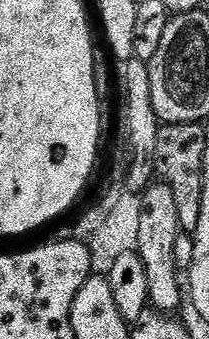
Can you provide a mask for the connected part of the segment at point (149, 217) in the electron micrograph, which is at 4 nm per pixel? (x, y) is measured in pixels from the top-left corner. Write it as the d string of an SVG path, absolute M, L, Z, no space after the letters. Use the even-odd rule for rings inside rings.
M154 182L140 196L140 232L137 254L144 264L144 275L148 278L148 298L151 309L167 314L177 313L177 308L184 304L184 284L178 281L180 271L176 266L175 245L180 233L176 218L176 202L172 190L161 182Z

